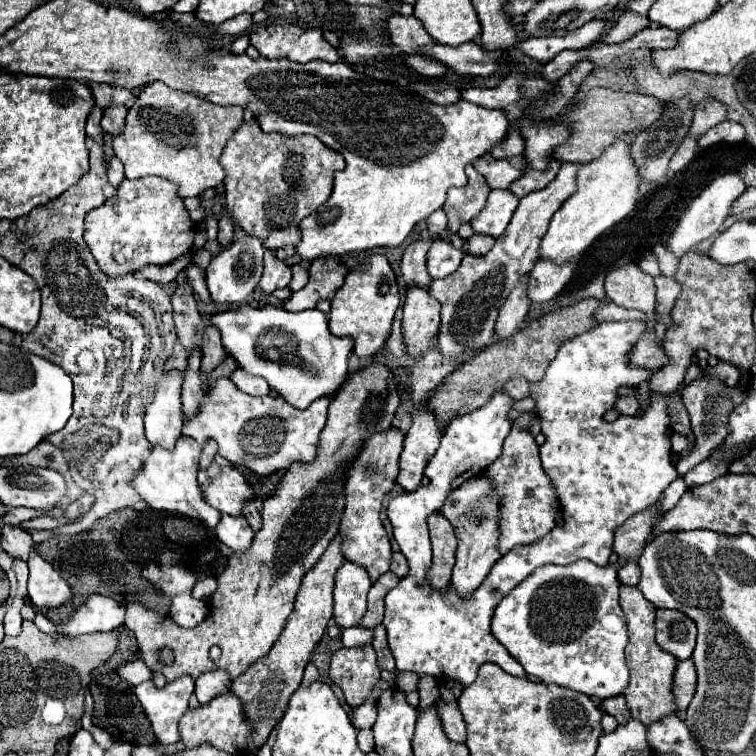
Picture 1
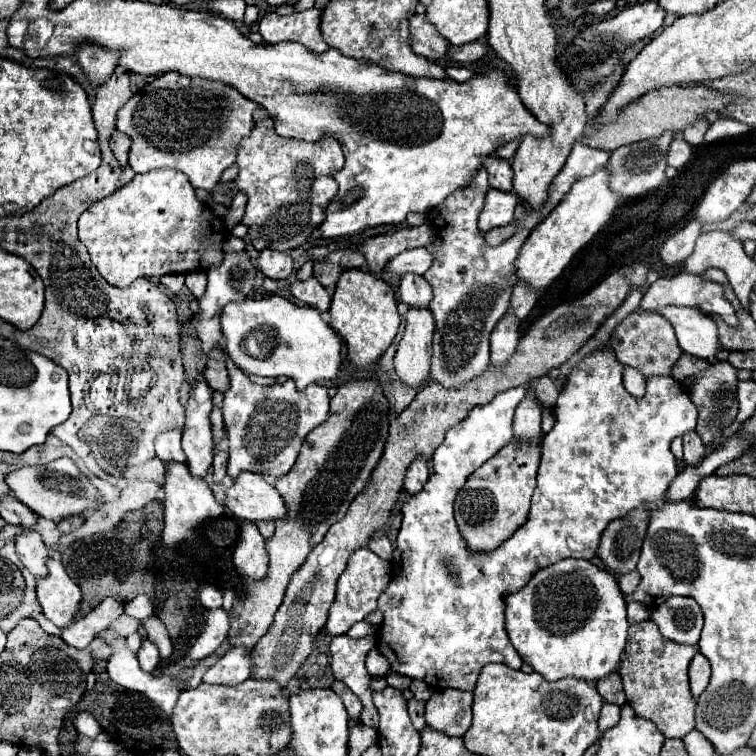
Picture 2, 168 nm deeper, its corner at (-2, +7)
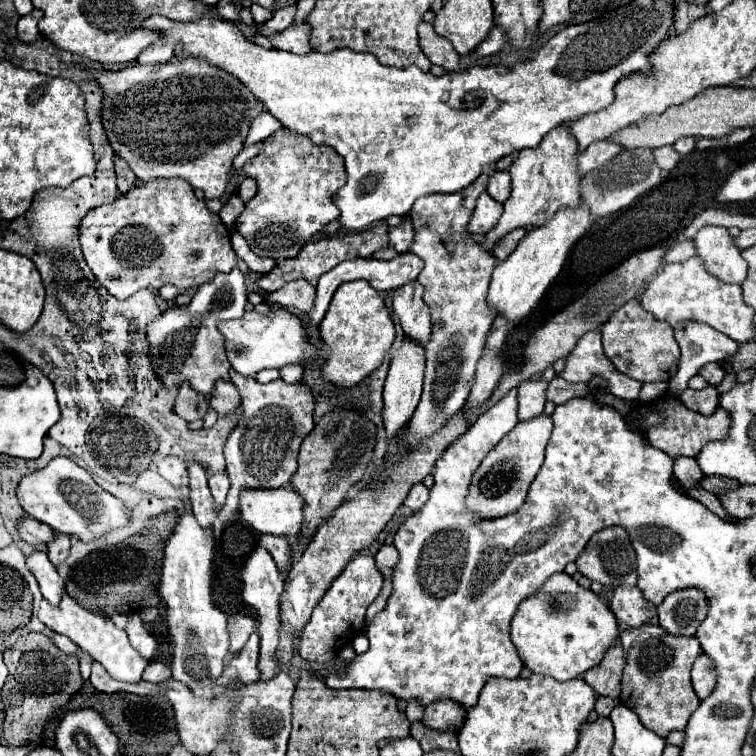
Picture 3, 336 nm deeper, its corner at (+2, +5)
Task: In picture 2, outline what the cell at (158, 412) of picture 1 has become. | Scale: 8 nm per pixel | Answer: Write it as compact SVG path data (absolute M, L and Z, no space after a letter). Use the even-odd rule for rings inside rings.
M170 430L164 432L156 438L156 456L168 464L168 462L186 462L186 454L180 448L180 432L178 430Z

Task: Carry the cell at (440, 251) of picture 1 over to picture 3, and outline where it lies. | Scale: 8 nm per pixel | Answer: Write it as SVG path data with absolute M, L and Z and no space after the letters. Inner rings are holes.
M408 252L408 254L398 254L398 256L392 258L392 260L372 260L372 258L344 260L342 264L334 266L330 272L326 272L326 274L318 280L318 286L316 286L318 296L316 296L314 308L308 312L312 326L318 326L318 324L320 324L320 320L324 318L324 314L326 314L326 310L328 310L328 302L332 300L336 288L338 288L342 282L350 282L350 280L366 280L374 290L378 290L378 292L390 292L390 290L396 290L396 288L408 284L410 280L416 280L416 276L422 272L422 268L424 268L422 258L414 256L412 252Z

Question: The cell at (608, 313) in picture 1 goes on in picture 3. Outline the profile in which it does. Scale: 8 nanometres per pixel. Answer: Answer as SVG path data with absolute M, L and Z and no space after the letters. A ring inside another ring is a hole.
M694 320L680 322L674 328L674 336L682 350L682 356L678 362L676 376L668 382L668 390L676 396L680 396L688 388L688 380L704 364L722 362L734 356L738 350L738 344L732 338L710 328L708 324L694 322Z

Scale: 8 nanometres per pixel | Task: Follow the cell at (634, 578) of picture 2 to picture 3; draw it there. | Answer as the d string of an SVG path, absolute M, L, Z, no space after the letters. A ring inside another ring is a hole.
M618 586L610 600L610 610L616 620L628 628L638 628L656 616L656 606L644 600L636 586Z

